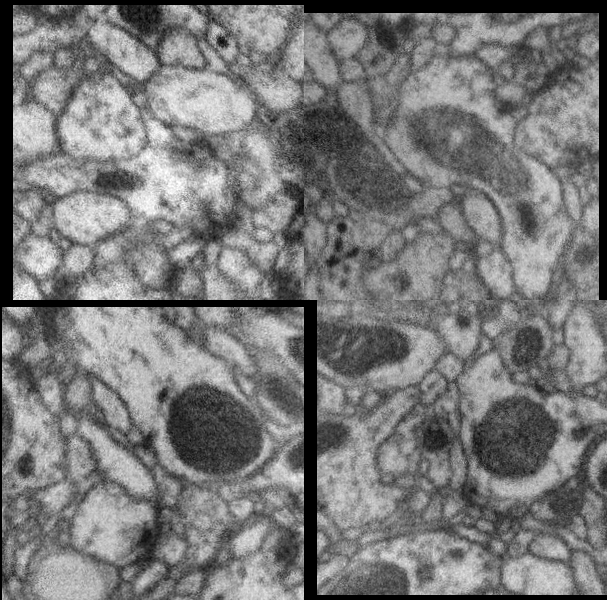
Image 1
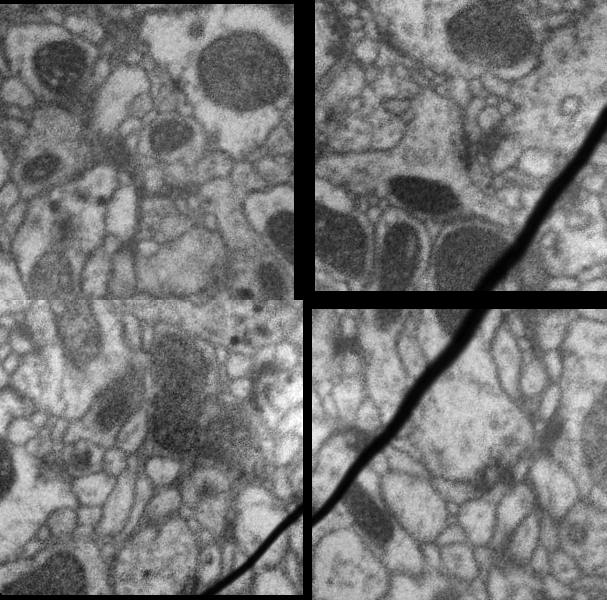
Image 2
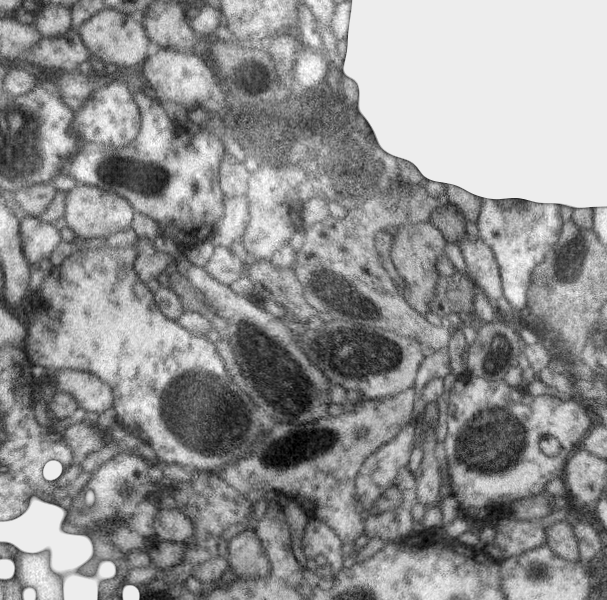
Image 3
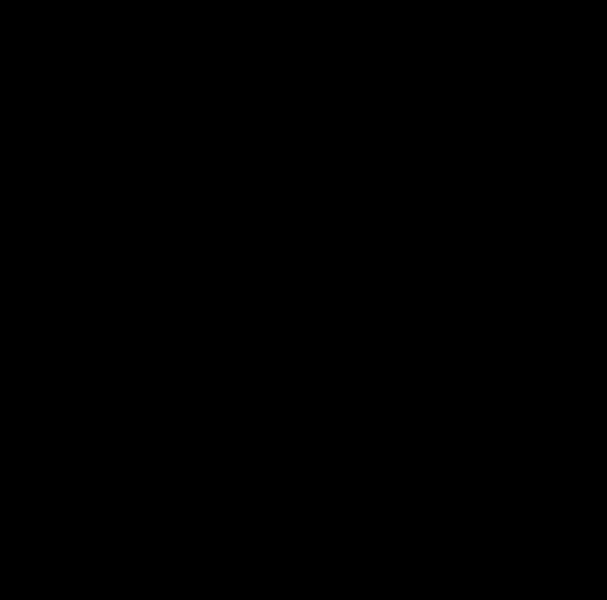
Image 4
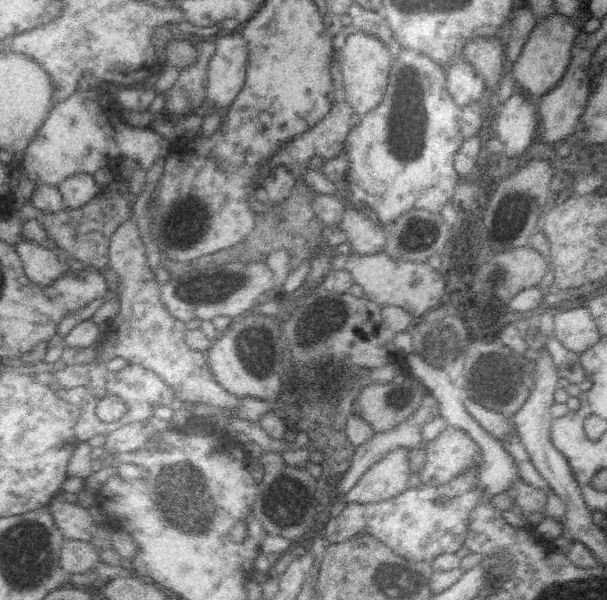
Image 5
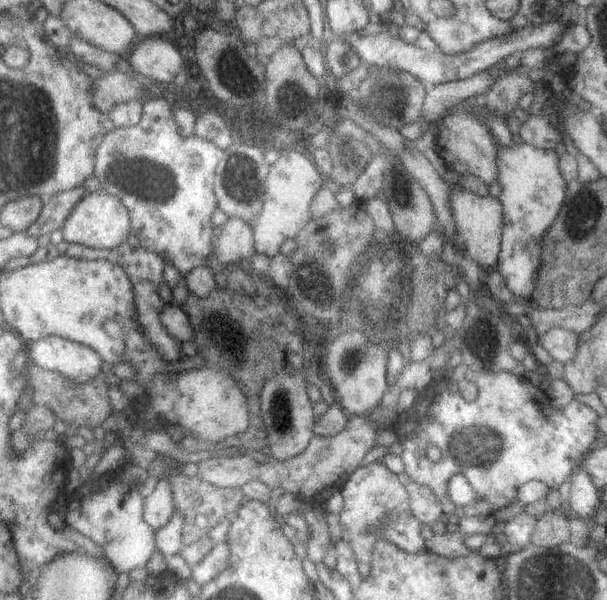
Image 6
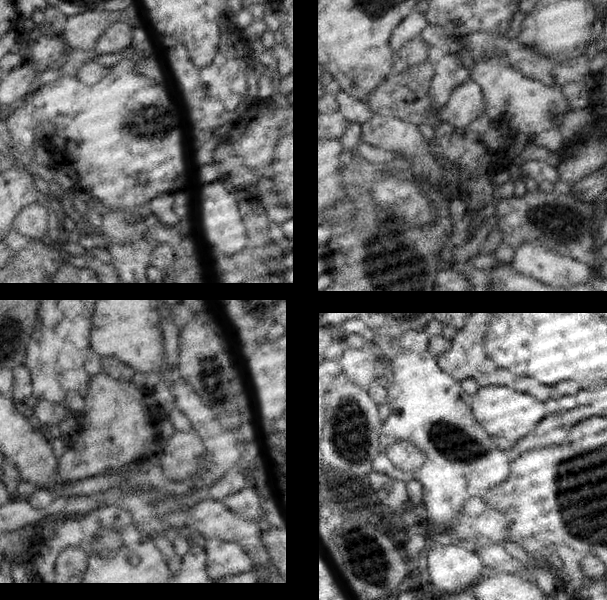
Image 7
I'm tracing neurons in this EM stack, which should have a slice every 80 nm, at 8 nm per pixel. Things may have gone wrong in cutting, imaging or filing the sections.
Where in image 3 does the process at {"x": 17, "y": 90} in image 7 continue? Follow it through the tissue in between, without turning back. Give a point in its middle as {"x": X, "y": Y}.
{"x": 602, "y": 443}

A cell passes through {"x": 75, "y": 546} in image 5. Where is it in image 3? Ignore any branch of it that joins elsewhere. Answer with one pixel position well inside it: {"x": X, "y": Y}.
{"x": 562, "y": 537}

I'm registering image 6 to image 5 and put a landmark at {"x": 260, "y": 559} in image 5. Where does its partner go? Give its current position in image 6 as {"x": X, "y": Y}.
{"x": 532, "y": 381}

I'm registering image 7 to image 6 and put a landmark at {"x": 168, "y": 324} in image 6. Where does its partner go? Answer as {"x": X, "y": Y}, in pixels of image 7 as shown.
{"x": 444, "y": 286}

